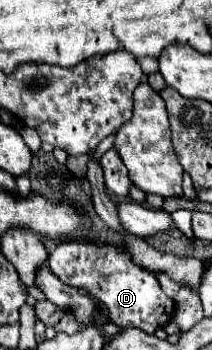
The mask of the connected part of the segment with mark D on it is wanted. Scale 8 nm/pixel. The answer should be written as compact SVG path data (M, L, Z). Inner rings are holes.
M69 241L59 243L49 253L51 271L67 285L87 291L91 297L99 299L109 319L119 327L139 327L145 333L155 333L155 329L165 327L175 311L173 299L169 299L155 277L155 273L133 263L131 255L117 245L97 245L89 241Z

